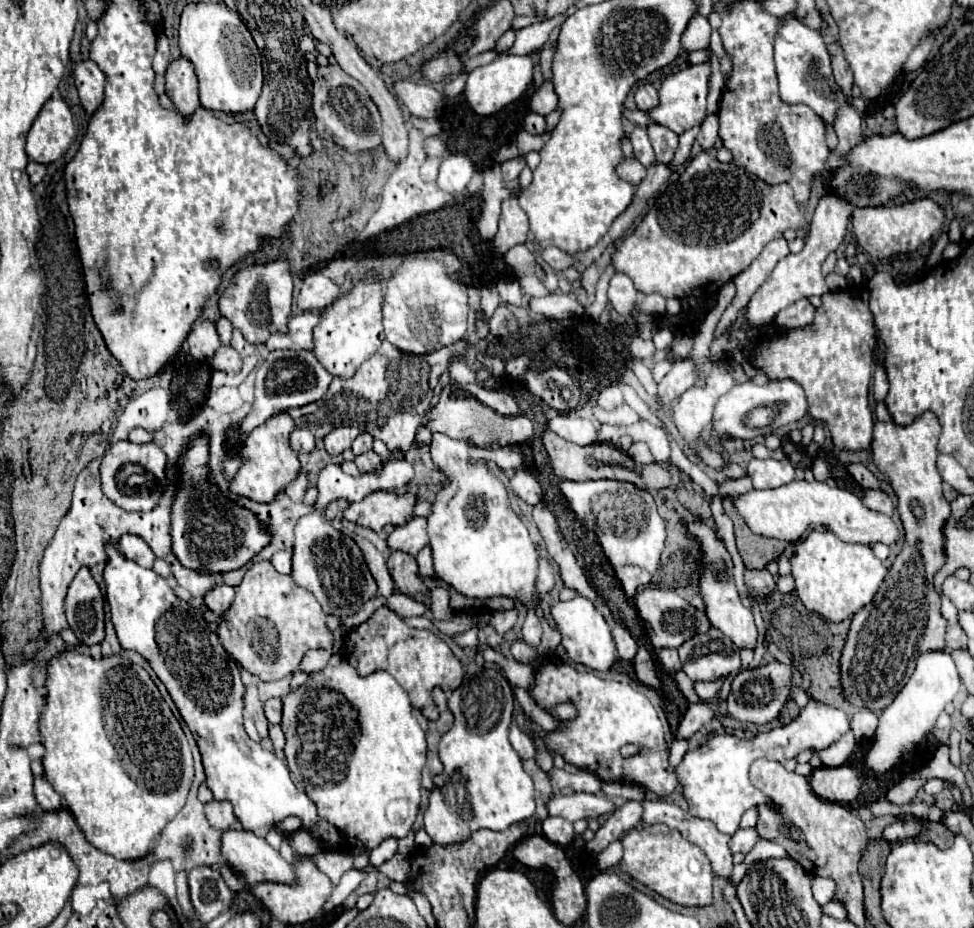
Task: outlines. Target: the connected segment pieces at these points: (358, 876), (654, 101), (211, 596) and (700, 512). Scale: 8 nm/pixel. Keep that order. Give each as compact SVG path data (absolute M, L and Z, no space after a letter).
M356 869L346 871L346 873L342 875L340 883L336 885L336 889L332 891L330 899L326 901L326 905L322 907L322 911L330 911L330 909L334 909L334 907L340 907L340 905L344 903L344 899L346 899L366 877L368 877L368 873L360 873L360 871L356 871Z
M650 83L638 85L638 87L636 87L634 101L636 101L638 109L648 111L650 107L656 107L656 105L658 105L658 91L656 91L656 89L654 89Z
M222 585L222 587L214 589L214 591L210 591L210 593L204 597L204 603L206 603L206 607L208 607L210 611L214 611L216 615L224 615L224 613L230 609L232 601L234 601L234 591L236 591L234 587Z
M678 487L676 493L678 493L678 501L680 501L692 515L704 517L704 519L706 519L706 517L712 517L712 513L710 513L710 503L706 501L704 495L694 493L694 491L688 491L688 489L684 489L684 487Z

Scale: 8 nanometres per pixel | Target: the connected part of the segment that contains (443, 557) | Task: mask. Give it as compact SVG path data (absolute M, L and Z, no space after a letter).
M434 433L430 453L434 465L450 479L442 491L438 491L428 517L428 537L436 577L466 597L486 599L502 595L520 599L527 608L522 628L523 640L537 648L542 635L540 620L533 609L538 557L526 525L510 507L506 485L500 481L490 463L460 455L468 453L466 443L454 441L448 435Z

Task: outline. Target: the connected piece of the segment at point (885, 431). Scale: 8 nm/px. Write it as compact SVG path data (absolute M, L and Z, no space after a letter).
M926 411L918 417L912 425L902 427L896 423L874 423L874 441L872 441L872 457L876 467L882 475L890 477L890 485L898 497L898 513L904 525L904 543L896 561L888 575L884 577L874 601L862 607L850 623L848 639L840 657L840 683L844 689L844 699L852 703L856 709L870 709L882 711L886 709L900 689L908 683L914 667L916 657L928 651L944 651L946 649L946 627L948 621L940 613L940 595L934 587L934 575L946 563L946 539L944 539L944 525L950 517L950 503L942 495L942 477L936 471L936 443L940 435L940 423L932 411Z

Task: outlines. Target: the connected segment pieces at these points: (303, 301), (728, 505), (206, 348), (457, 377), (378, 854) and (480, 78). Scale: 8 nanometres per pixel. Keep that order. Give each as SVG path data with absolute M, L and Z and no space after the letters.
M314 271L304 277L304 285L298 297L298 307L302 311L318 313L330 307L338 295L340 295L340 287L326 275Z
M724 499L722 507L724 507L724 513L734 523L736 547L738 547L738 553L740 553L746 569L764 569L770 561L778 559L778 555L784 553L786 543L782 543L778 539L768 539L768 537L752 533L746 527L746 521L742 519L742 515L738 513L738 509L734 507L734 503L730 499Z
M210 319L194 321L188 333L188 357L210 359L218 347L220 347L220 337L216 333L216 323Z
M456 357L456 359L452 359L450 361L450 377L452 377L452 383L470 383L476 375L462 363L462 359L460 357Z
M386 839L386 841L382 841L372 853L370 853L370 865L374 867L374 869L378 869L386 859L390 859L394 853L396 853L396 839Z
M500 55L492 63L470 71L464 97L478 115L494 115L504 105L516 101L528 89L528 85L532 83L532 67L534 63L530 55L522 55L522 57L520 55Z

